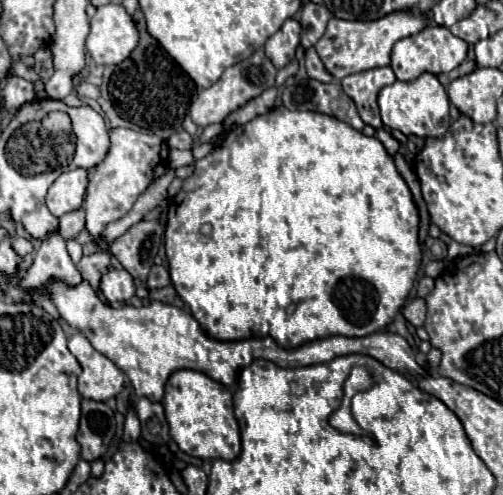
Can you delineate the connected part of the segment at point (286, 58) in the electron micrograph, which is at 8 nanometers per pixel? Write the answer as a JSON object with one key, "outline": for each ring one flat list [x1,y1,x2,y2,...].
{"outline":[[287,19,283,27,265,41,265,53,275,65,275,69,285,67,295,57,295,49,299,45,301,25,297,19]]}

